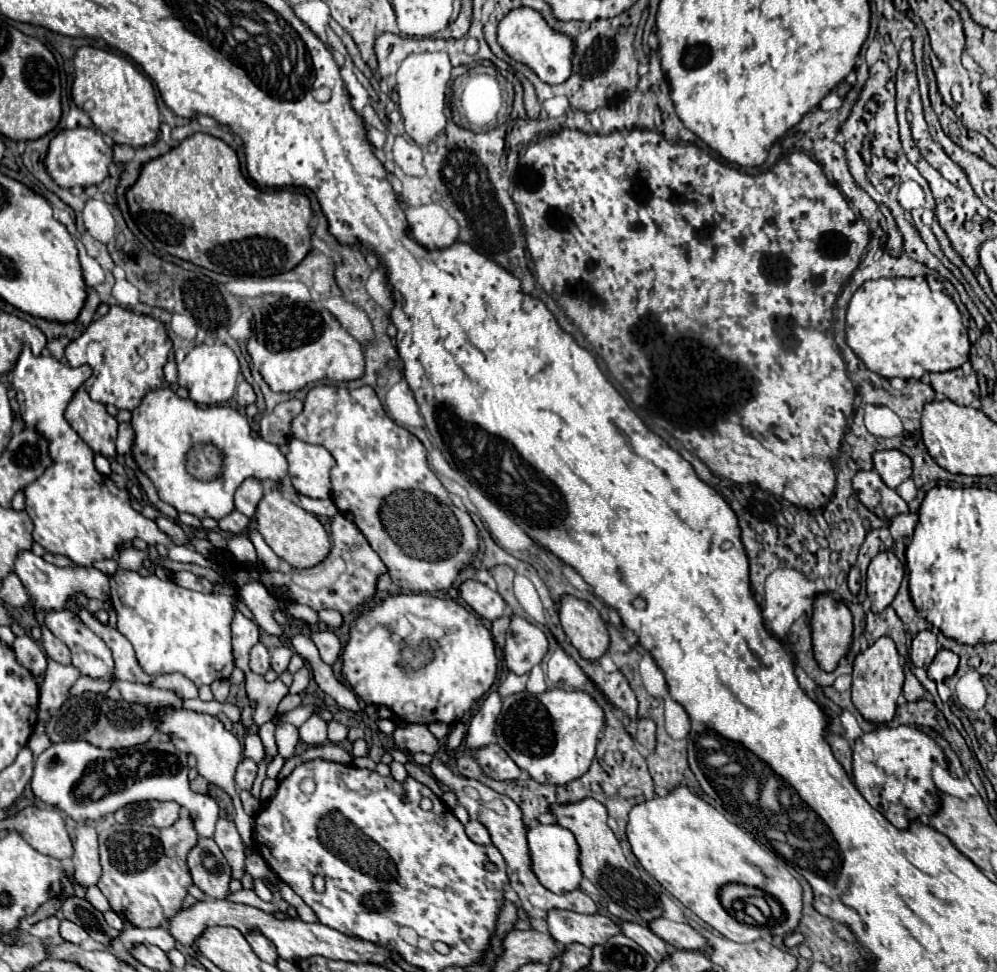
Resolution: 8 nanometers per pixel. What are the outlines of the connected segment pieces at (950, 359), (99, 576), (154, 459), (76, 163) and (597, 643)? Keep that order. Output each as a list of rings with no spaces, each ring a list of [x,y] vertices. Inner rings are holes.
[[[926,279],[866,281],[846,311],[846,341],[862,363],[886,377],[920,379],[924,373],[952,371],[968,361],[970,339],[956,303],[944,291],[932,291]]]
[[[20,551],[16,557],[16,575],[20,577],[22,585],[26,587],[30,595],[30,603],[34,605],[36,611],[52,611],[52,609],[62,609],[70,597],[76,593],[84,593],[88,599],[100,599],[108,601],[110,599],[110,583],[108,577],[94,569],[94,567],[56,567],[42,557],[34,555],[32,551]]]
[[[168,387],[146,393],[146,397],[140,403],[140,407],[136,407],[132,411],[132,427],[134,427],[134,433],[136,433],[134,435],[134,447],[132,447],[134,461],[150,477],[150,481],[158,489],[160,499],[164,503],[172,505],[176,511],[190,513],[190,515],[194,515],[198,519],[204,519],[204,517],[220,519],[220,517],[226,517],[228,513],[232,513],[234,511],[234,491],[236,491],[236,487],[244,479],[260,477],[262,481],[266,481],[266,479],[280,481],[288,473],[288,463],[286,463],[286,457],[280,453],[280,449],[276,445],[260,439],[260,437],[252,437],[248,419],[244,415],[240,415],[236,409],[224,407],[224,405],[214,405],[214,407],[206,407],[204,409],[204,407],[194,405],[190,399],[180,399]],[[206,443],[222,449],[222,455],[224,455],[222,457],[222,471],[220,471],[220,475],[216,479],[210,479],[210,481],[196,479],[186,469],[186,457],[188,457],[190,447],[206,445]]]
[[[76,127],[76,129],[64,129],[60,131],[52,141],[48,149],[48,157],[44,161],[46,171],[60,187],[88,187],[98,185],[108,177],[108,167],[114,163],[112,147],[104,141],[104,135],[96,129]]]
[[[564,595],[560,599],[560,623],[584,659],[598,661],[608,651],[606,623],[588,601]]]

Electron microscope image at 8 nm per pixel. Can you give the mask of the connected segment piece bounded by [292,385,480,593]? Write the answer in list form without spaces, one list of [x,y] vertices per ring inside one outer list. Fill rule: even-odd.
[[[320,385],[310,389],[304,411],[292,423],[292,431],[300,441],[322,445],[332,453],[336,459],[330,473],[334,503],[342,515],[356,523],[370,547],[386,563],[390,579],[400,589],[416,593],[444,591],[454,583],[458,573],[472,563],[480,545],[478,527],[466,511],[452,503],[448,491],[428,467],[422,441],[386,415],[372,387],[364,385],[360,389],[346,389],[336,385]]]

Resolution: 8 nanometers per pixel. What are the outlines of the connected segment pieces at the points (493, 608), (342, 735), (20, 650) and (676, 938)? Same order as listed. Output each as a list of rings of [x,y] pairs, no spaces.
[[[466,581],[462,585],[462,597],[480,617],[488,621],[496,621],[504,615],[506,601],[496,591],[478,581]]]
[[[330,721],[328,723],[328,741],[330,743],[340,743],[340,741],[346,739],[346,735],[348,735],[348,727],[346,725],[342,725],[338,721]]]
[[[22,635],[22,637],[16,637],[12,649],[14,649],[20,665],[30,669],[36,677],[44,675],[46,655],[44,655],[44,651],[40,649],[40,645],[36,641],[32,641],[28,635]]]
[[[654,919],[650,925],[652,933],[662,937],[668,945],[676,949],[686,949],[686,951],[706,951],[708,941],[702,937],[696,929],[692,929],[688,923],[676,923],[670,919]]]

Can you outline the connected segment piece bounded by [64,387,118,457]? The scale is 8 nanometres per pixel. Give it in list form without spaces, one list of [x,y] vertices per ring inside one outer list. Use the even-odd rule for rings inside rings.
[[[80,387],[74,393],[74,397],[66,407],[64,417],[70,423],[70,427],[90,445],[92,451],[104,457],[116,455],[114,441],[116,441],[118,421],[112,415],[108,415],[102,403],[92,401],[84,387]]]

